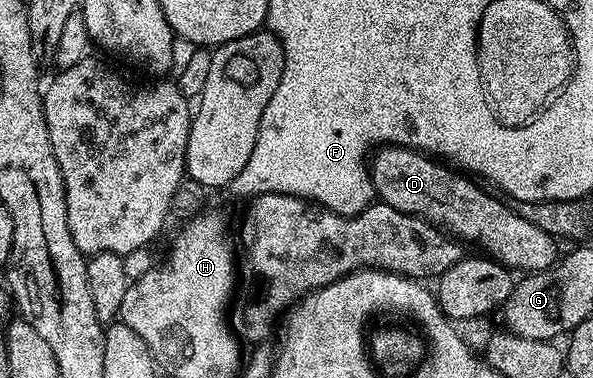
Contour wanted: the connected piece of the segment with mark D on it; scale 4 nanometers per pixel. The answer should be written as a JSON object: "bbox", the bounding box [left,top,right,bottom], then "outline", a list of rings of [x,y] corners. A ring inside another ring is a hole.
{"bbox":[371,146,559,273],"outline":[[[396,146],[382,147],[371,160],[371,179],[376,195],[395,210],[428,220],[466,245],[478,244],[482,248],[478,249],[488,259],[504,264],[510,270],[525,268],[521,270],[526,273],[539,272],[558,263],[559,251],[553,237],[490,195],[483,194],[468,175],[448,170],[453,171],[428,155]]]}

